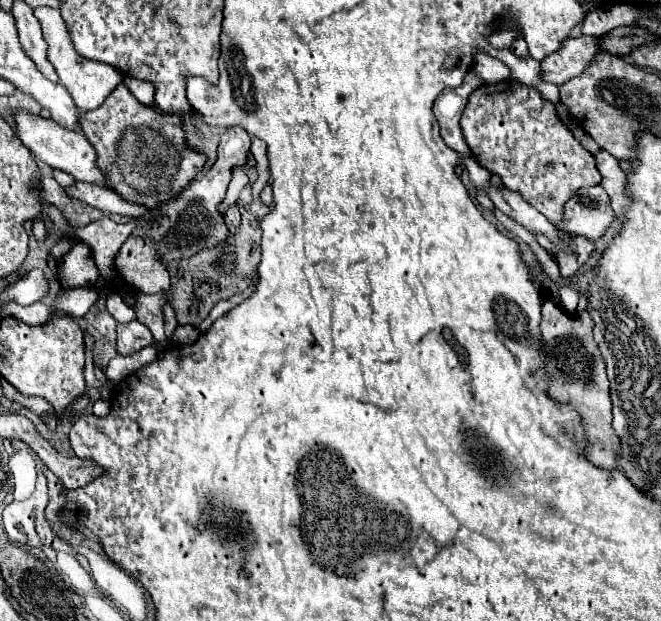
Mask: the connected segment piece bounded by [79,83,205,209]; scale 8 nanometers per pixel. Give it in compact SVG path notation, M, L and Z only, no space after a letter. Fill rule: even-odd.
M123 83L115 87L101 107L81 113L79 125L95 147L97 165L107 173L111 189L123 199L149 209L177 197L205 163L205 155L199 155L185 145L179 117L163 115L153 107L141 105Z

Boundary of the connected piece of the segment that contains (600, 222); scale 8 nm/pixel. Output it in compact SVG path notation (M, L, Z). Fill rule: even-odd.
M595 185L579 189L565 203L565 221L557 227L597 241L601 235L605 235L613 219L615 213L611 209L609 195L601 185Z

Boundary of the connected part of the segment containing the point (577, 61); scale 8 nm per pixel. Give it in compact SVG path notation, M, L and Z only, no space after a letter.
M581 35L577 39L567 39L557 53L541 61L541 79L563 85L565 81L581 75L599 51L603 49L597 49L597 37Z

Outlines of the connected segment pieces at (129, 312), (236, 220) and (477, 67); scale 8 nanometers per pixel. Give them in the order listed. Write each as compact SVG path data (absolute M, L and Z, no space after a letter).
M109 295L107 303L105 303L105 309L113 315L113 319L117 323L127 323L127 317L137 317L135 311L131 307L127 307L119 295Z
M231 207L231 209L225 213L225 225L227 225L227 229L229 229L229 237L233 237L233 235L239 231L241 215L239 215L239 209L237 209L237 207Z
M481 53L477 55L473 71L483 83L497 83L511 77L511 71L499 59L493 59L493 57L489 59L487 55L481 55Z

